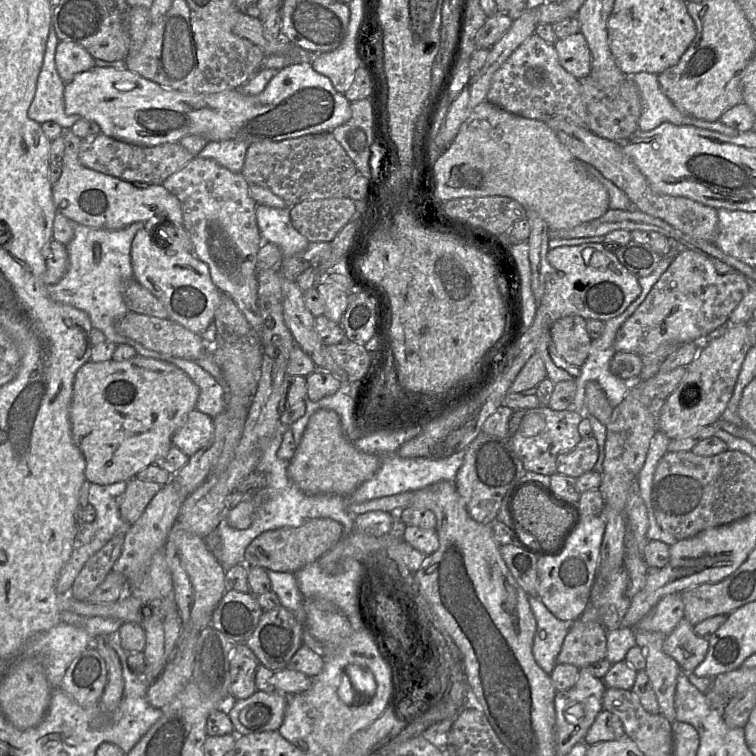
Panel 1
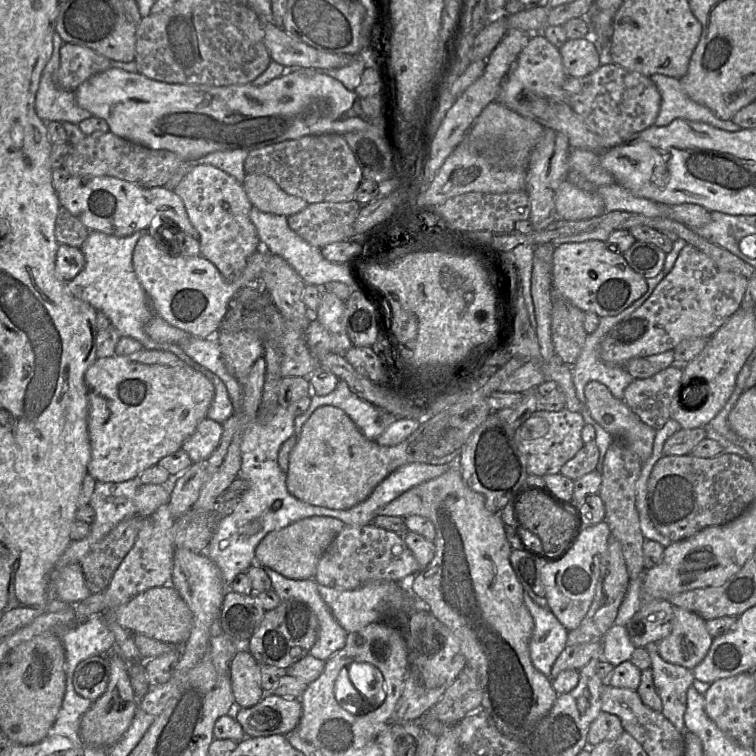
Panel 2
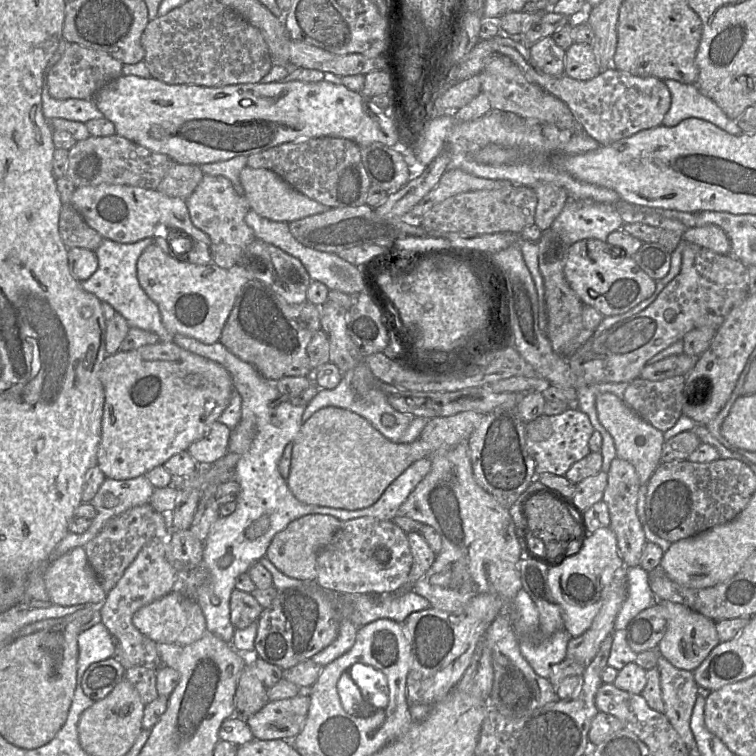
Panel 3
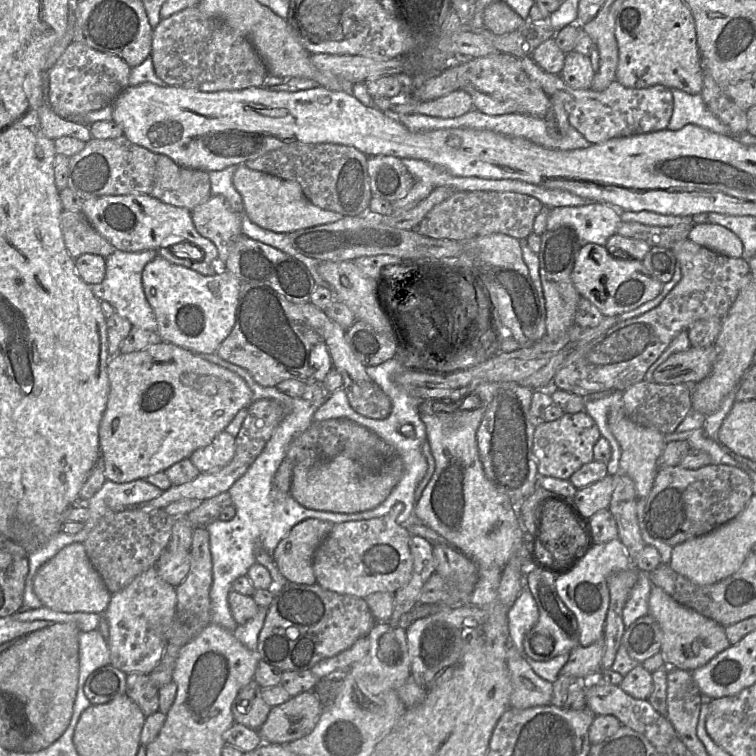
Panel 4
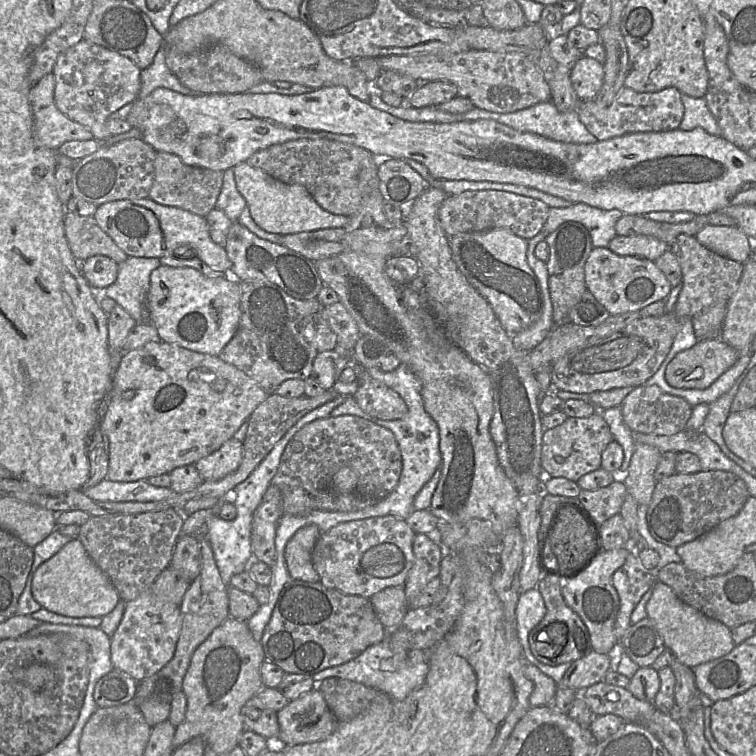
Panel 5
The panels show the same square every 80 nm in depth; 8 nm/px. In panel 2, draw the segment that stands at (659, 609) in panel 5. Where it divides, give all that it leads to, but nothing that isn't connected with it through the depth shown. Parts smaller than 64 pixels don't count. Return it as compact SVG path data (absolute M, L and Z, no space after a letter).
M675 607L673 629L658 642L658 651L665 661L693 670L705 658L713 639L704 619Z

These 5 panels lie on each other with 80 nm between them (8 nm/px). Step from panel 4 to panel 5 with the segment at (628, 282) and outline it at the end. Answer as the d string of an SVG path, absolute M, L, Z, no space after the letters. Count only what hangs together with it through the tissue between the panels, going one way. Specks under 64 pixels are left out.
M608 247L592 249L585 263L585 284L610 315L639 311L653 302L665 300L672 288L653 261L634 256L620 256Z

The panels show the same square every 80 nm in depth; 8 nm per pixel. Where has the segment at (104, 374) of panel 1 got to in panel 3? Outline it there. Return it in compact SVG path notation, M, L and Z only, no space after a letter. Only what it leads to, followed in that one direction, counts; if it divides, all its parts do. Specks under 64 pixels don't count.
M174 342L147 345L135 350L126 352L119 351L114 355L107 356L101 365L100 380L104 388L105 401L101 424L101 441L97 453L97 467L106 478L114 480L127 480L144 476L155 467L163 466L173 455L182 451L187 451L192 443L204 438L208 434L212 424L218 421L219 417L228 406L232 393L234 392L232 378L223 366L189 352Z

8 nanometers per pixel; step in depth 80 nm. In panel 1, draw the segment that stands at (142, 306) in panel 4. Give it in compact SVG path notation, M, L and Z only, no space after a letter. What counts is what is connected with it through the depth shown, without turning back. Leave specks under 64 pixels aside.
M135 222L119 230L95 229L76 224L74 237L66 245L68 272L58 283L48 285L48 292L54 301L86 312L92 328L103 332L107 340L116 345L129 345L141 355L162 359L162 354L173 356L149 350L134 340L117 334L114 330L114 323L132 312L124 301L124 293L132 280L136 279L131 265L131 244L137 231L145 229L144 224Z

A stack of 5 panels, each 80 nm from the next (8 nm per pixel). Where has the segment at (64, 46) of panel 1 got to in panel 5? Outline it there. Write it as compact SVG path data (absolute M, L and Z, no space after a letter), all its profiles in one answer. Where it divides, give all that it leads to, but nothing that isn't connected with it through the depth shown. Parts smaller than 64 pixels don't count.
M83 39L57 58L52 71L55 105L69 119L86 127L95 140L106 141L112 136L105 124L110 115L138 98L140 73L128 57Z

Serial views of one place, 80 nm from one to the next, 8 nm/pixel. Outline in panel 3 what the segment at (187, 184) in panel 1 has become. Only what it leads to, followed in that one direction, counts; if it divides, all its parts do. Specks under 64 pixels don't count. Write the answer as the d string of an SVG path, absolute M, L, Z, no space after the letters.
M204 175L185 201L193 225L210 238L212 262L224 269L236 265L244 249L256 239L253 230L245 221L246 214L251 209L245 196L237 194L226 177Z

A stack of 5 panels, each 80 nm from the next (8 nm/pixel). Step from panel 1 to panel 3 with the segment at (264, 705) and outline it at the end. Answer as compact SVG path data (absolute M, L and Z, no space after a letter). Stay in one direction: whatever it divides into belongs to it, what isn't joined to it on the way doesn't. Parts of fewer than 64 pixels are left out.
M307 692L289 699L269 701L259 712L246 719L257 740L283 739L292 741L304 728L310 706Z

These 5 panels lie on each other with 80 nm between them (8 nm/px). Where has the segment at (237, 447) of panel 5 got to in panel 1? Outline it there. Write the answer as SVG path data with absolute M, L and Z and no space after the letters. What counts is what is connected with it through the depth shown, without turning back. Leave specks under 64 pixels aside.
M194 409L188 413L183 425L173 434L172 444L187 456L204 448L214 434L213 419Z

